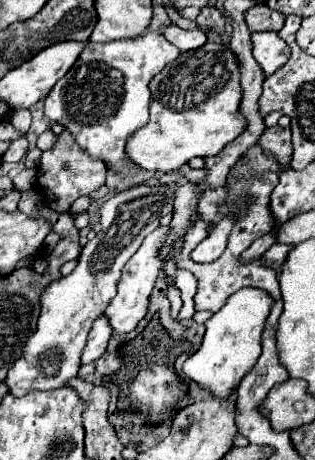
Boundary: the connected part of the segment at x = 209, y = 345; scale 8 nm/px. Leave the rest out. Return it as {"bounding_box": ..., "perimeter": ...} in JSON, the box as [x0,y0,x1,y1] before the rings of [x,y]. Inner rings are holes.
{"bounding_box":[183,288,271,400],"perimeter":[[[243,288],[229,296],[227,304],[205,322],[205,336],[201,348],[183,364],[183,372],[219,400],[229,400],[233,390],[241,384],[245,372],[251,372],[261,354],[261,332],[269,316],[271,296],[259,288]]]}

